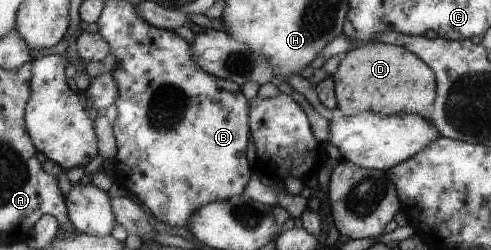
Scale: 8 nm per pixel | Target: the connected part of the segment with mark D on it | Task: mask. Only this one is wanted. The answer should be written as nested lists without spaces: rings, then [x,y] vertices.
[[[372,42],[349,52],[341,59],[339,68],[332,78],[336,85],[338,113],[349,115],[349,117],[359,115],[363,111],[385,116],[419,113],[419,115],[430,117],[437,98],[435,71],[409,49],[394,44]]]

